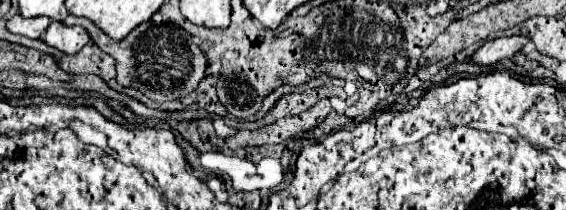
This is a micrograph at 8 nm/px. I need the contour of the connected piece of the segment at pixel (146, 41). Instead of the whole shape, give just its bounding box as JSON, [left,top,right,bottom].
[64,16,208,102]

